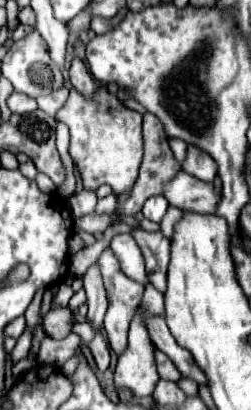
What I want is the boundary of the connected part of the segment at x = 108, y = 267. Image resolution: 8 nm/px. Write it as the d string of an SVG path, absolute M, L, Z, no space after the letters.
M111 248L101 252L97 264L101 268L101 276L103 276L103 284L109 300L109 310L105 314L107 340L111 344L111 350L115 354L121 354L127 344L129 324L141 304L145 290L141 288L139 282L129 280L123 274L119 260Z

